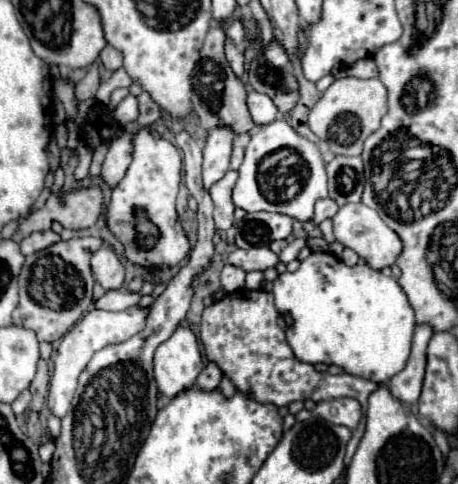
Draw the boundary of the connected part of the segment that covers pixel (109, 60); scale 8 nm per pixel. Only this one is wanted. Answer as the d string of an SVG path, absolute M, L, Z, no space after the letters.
M106 45L106 47L102 49L102 53L100 53L100 61L102 61L102 65L104 65L106 69L116 71L116 69L122 67L122 53L118 53L118 49Z

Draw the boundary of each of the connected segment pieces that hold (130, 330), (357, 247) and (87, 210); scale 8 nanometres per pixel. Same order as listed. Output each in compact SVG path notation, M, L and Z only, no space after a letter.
M136 305L130 309L124 309L124 311L116 311L116 313L94 309L88 315L84 315L84 319L60 339L58 349L56 349L56 359L54 359L54 373L52 373L52 381L50 381L50 395L48 395L48 409L52 411L52 415L62 419L68 413L70 401L74 397L74 389L78 387L78 375L88 365L92 355L96 351L104 349L106 345L122 343L122 341L134 337L136 333L140 333L144 329L146 317L148 317L148 309L140 309Z
M346 203L344 207L338 209L332 221L334 221L336 241L340 241L344 247L354 249L372 269L394 265L396 257L402 253L400 237L380 219L380 215L374 209L366 207L364 203Z
M96 187L80 189L72 193L50 195L42 209L32 211L14 233L12 241L20 243L34 231L50 229L52 221L60 221L68 229L92 227L102 213L102 193Z

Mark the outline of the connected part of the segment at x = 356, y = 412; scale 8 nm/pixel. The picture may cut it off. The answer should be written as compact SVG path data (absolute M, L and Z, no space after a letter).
M332 399L332 401L320 401L316 403L316 415L320 415L324 421L334 425L344 425L350 429L356 429L362 407L356 399Z

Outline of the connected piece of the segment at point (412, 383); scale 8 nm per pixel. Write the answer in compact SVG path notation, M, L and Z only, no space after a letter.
M428 325L416 327L414 337L412 337L410 359L408 359L406 367L390 379L390 393L406 405L414 405L420 397L424 369L426 369L426 345L432 335L434 335L432 327L428 327Z

